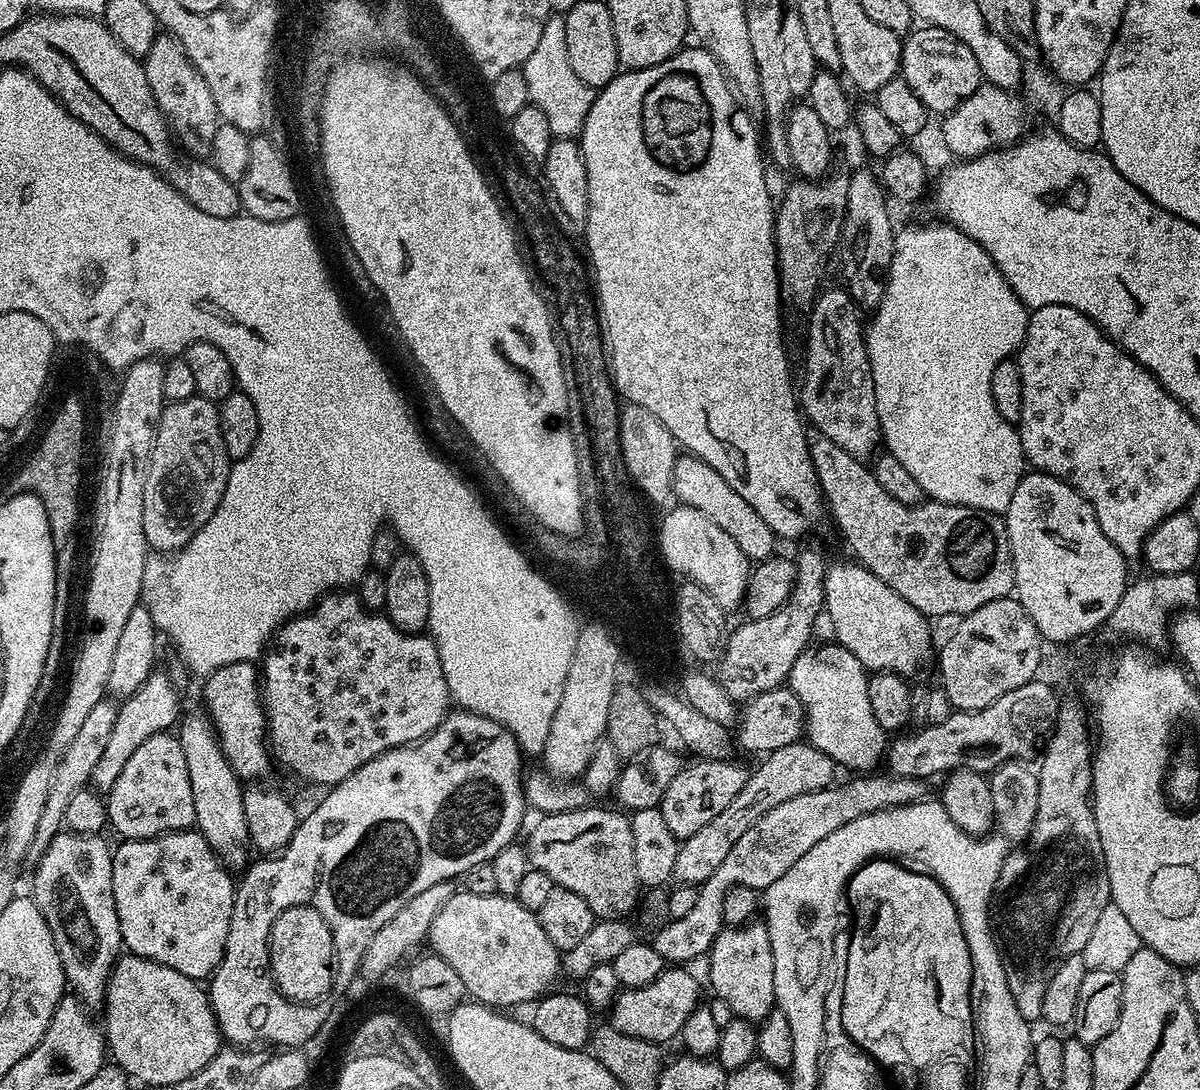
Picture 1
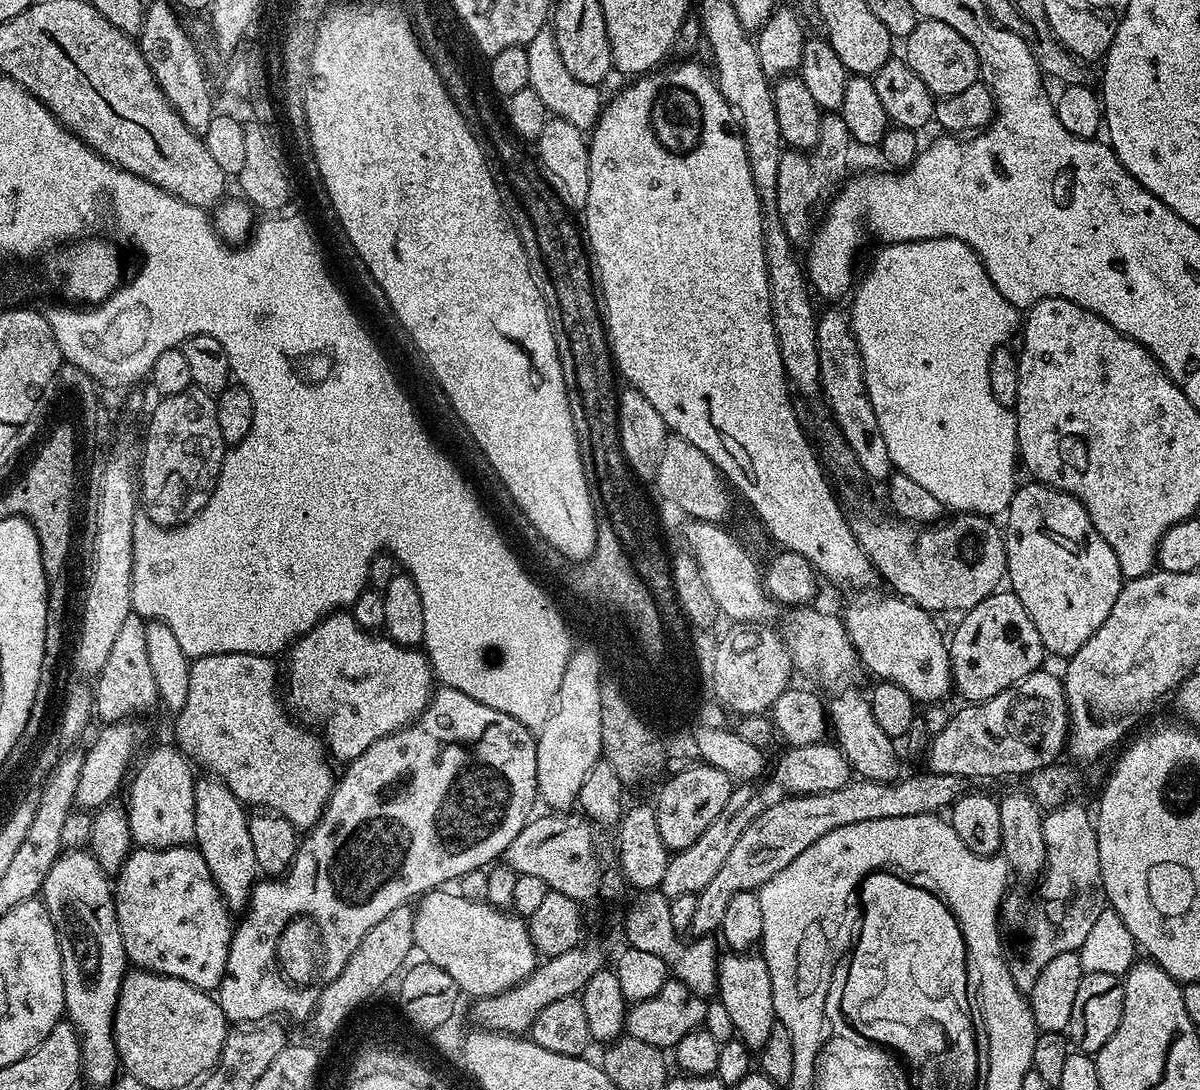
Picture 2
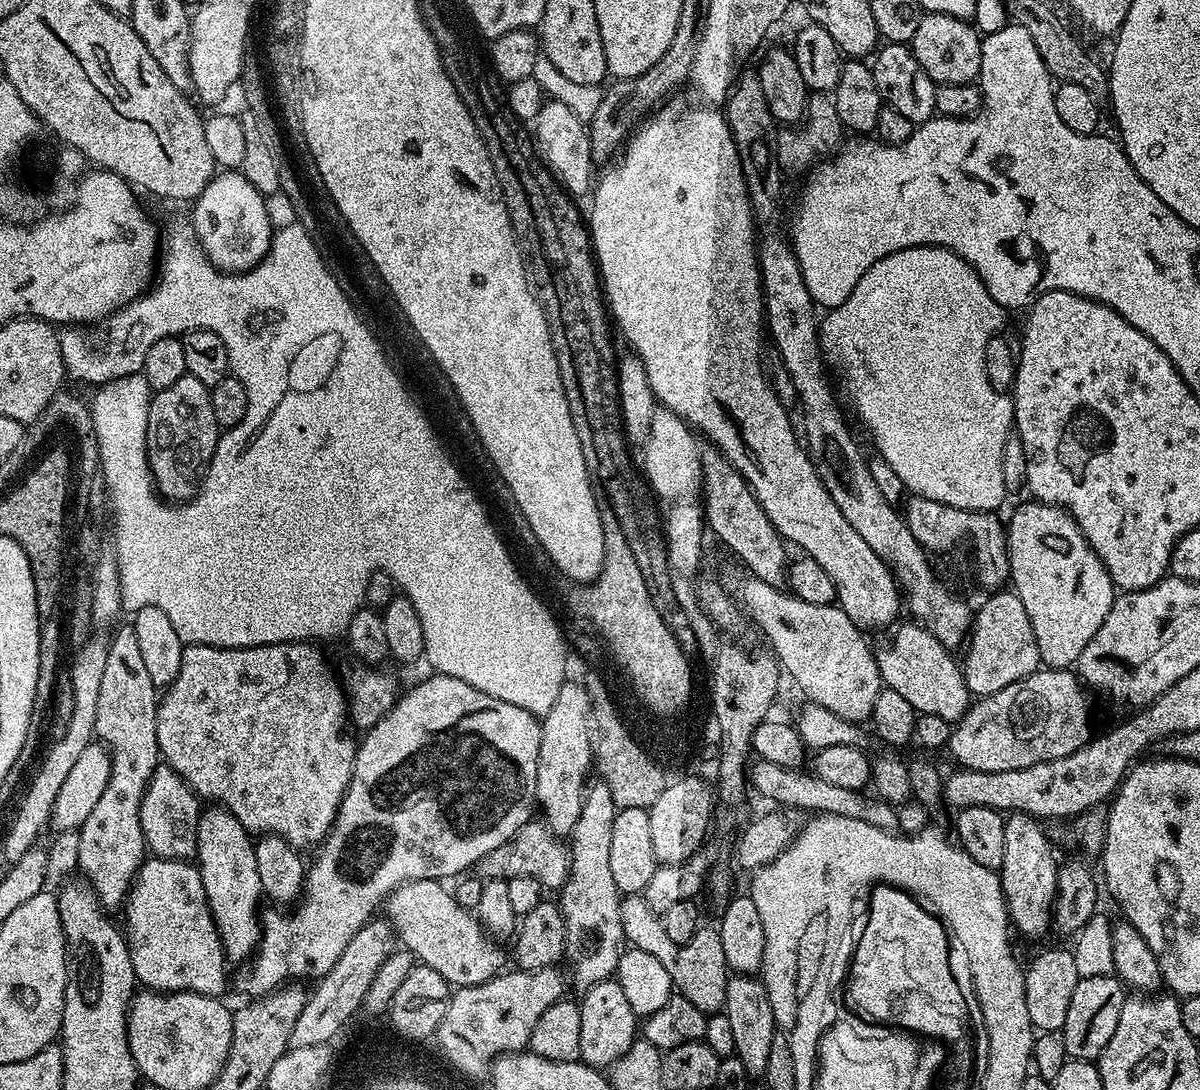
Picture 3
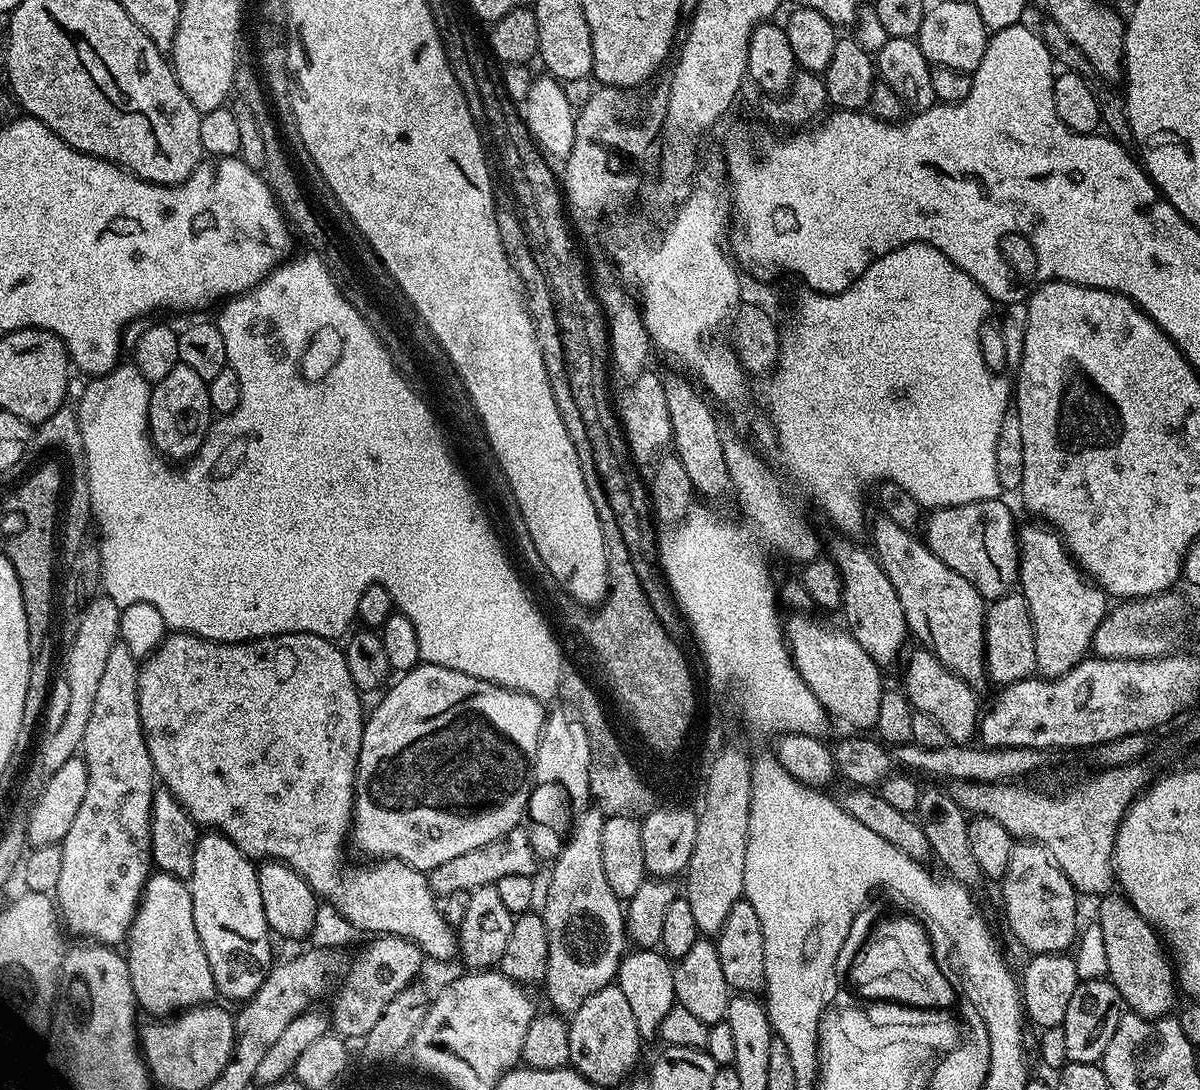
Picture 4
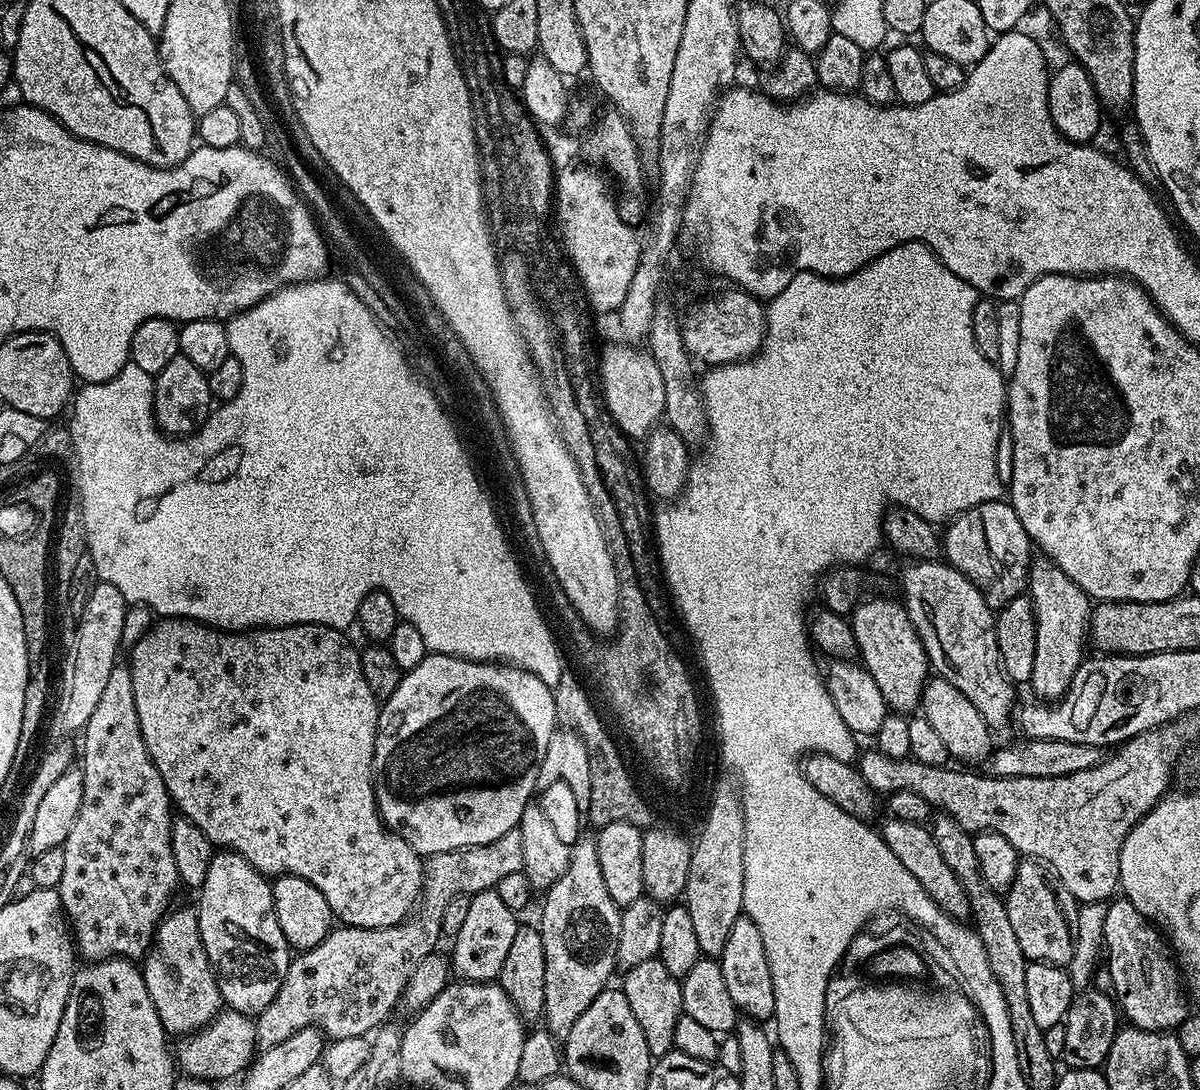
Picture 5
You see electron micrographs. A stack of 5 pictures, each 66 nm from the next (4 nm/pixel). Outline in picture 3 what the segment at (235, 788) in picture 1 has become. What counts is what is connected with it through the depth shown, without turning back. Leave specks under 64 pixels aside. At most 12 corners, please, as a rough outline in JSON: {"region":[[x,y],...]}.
{"region":[[219,806],[200,813],[195,863],[225,961],[260,942],[253,837]]}

